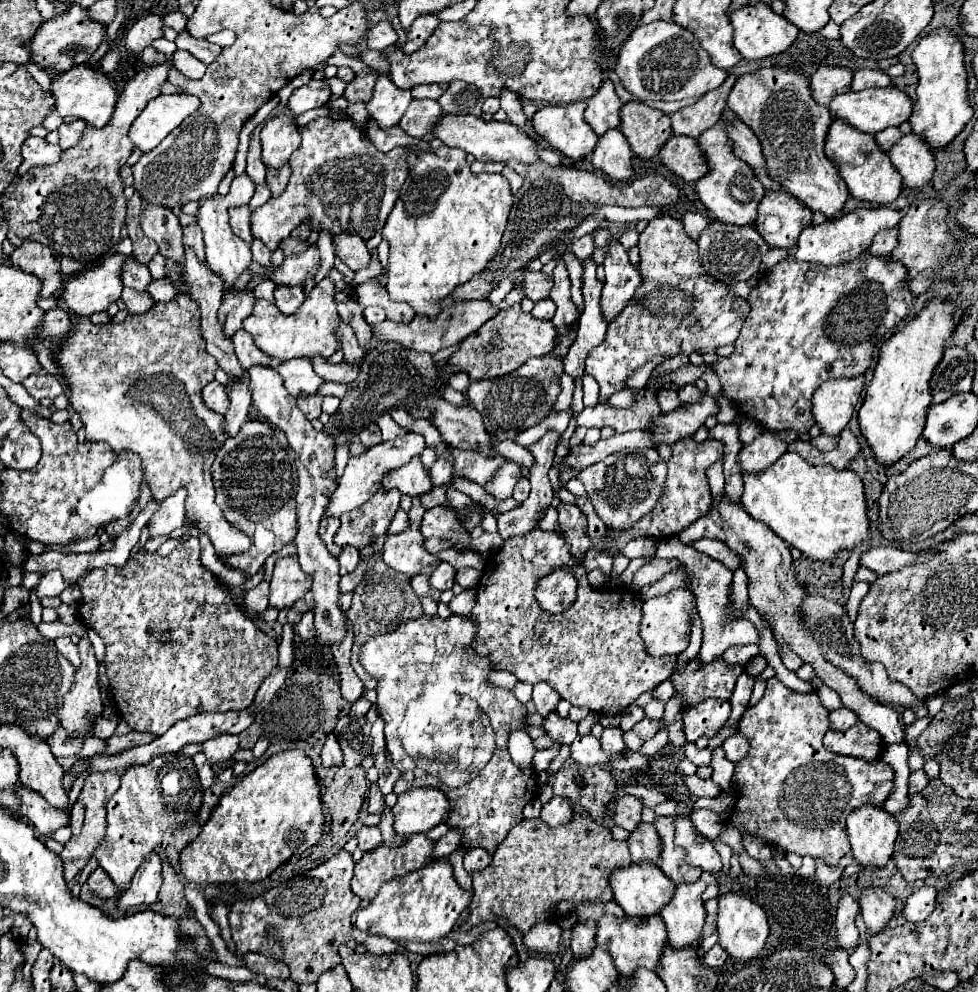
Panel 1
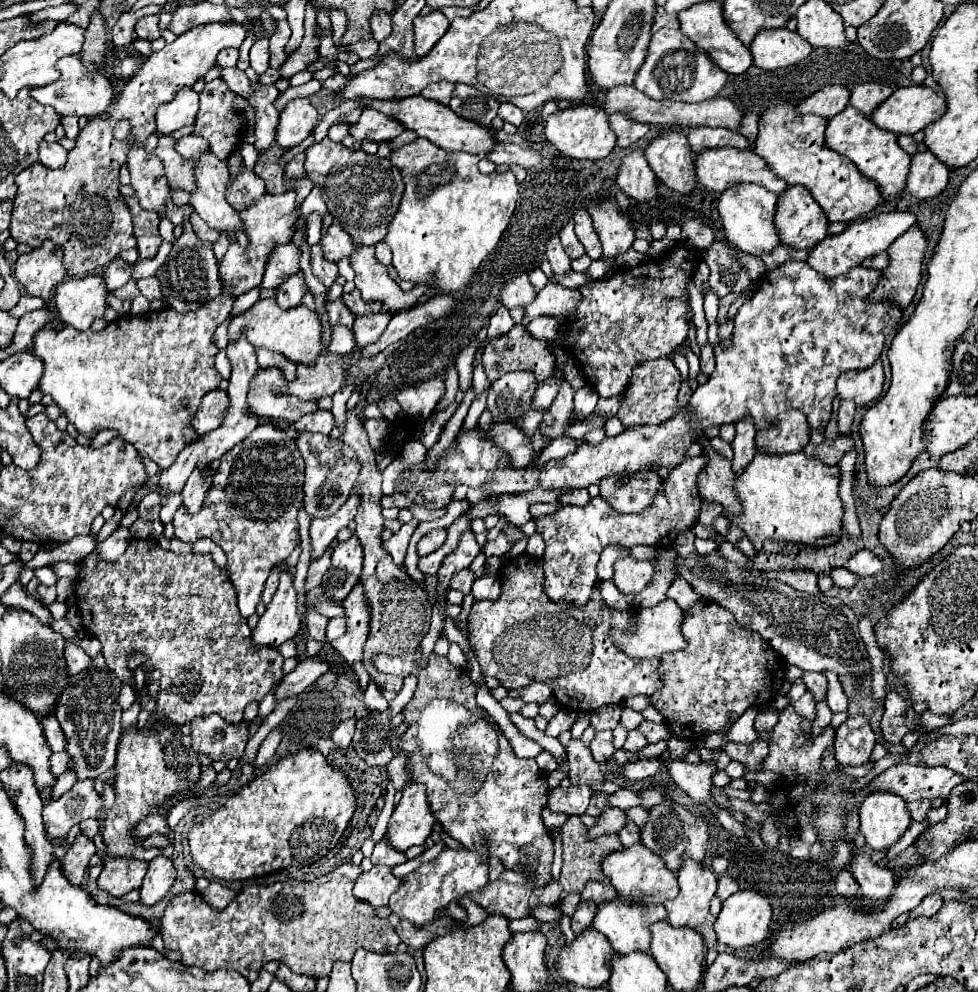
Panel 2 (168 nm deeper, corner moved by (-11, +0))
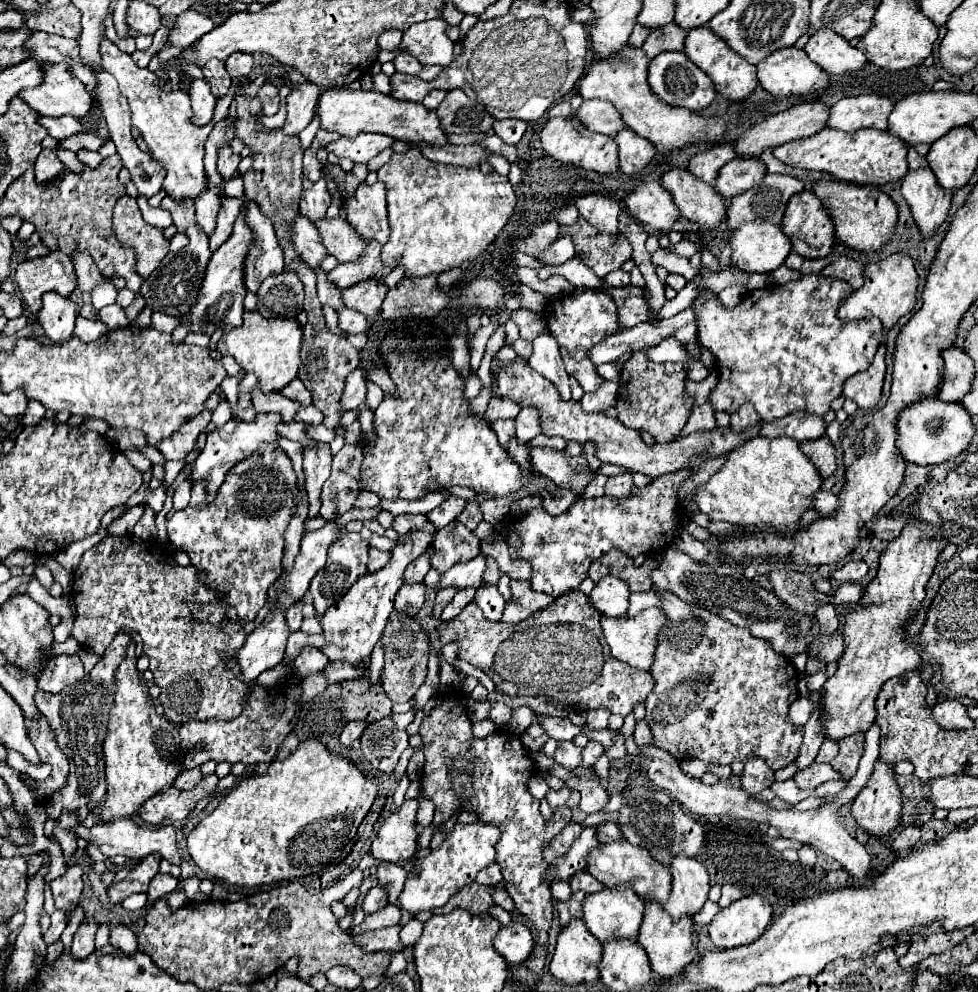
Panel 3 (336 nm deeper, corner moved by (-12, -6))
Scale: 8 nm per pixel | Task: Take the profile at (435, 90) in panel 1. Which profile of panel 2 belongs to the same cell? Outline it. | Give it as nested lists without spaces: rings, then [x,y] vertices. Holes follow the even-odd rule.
[[[431,83],[431,85],[427,85],[423,91],[421,91],[421,95],[425,97],[425,99],[433,99],[433,101],[437,101],[437,103],[441,103],[441,105],[449,105],[449,101],[451,101],[451,95],[453,95],[453,89],[455,89],[455,85],[453,83]]]

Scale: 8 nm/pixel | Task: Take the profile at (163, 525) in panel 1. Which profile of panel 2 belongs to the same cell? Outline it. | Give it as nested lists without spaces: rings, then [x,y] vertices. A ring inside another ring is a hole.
[[[195,469],[191,473],[191,477],[187,479],[183,491],[181,491],[181,497],[183,497],[183,503],[181,507],[187,511],[187,513],[195,513],[199,511],[203,499],[205,499],[205,493],[209,489],[209,483],[211,483],[211,473],[207,477],[201,477],[201,469]]]

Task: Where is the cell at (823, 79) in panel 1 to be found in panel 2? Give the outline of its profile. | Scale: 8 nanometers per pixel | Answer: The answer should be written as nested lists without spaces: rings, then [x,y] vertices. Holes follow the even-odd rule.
[[[825,85],[817,93],[809,95],[803,105],[799,105],[799,113],[815,113],[821,117],[831,119],[833,115],[841,113],[849,103],[851,91],[845,85]]]

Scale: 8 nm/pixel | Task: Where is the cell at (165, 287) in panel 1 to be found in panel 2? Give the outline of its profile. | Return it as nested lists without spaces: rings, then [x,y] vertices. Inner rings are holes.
[[[145,277],[145,279],[139,279],[137,281],[137,287],[139,287],[139,291],[149,299],[149,301],[155,301],[155,299],[159,299],[159,301],[163,301],[165,305],[167,305],[167,301],[163,299],[163,291],[161,291],[161,283],[159,283],[159,277]]]

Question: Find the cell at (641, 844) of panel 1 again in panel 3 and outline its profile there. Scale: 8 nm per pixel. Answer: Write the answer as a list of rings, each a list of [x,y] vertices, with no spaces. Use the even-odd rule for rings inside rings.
[[[606,821],[606,823],[600,823],[596,825],[596,835],[598,835],[598,841],[600,843],[612,843],[612,841],[620,841],[620,829],[614,821]]]

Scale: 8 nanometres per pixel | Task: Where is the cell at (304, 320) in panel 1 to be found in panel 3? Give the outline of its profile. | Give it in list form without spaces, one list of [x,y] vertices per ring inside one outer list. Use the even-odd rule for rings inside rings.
[[[256,311],[244,313],[244,323],[222,335],[218,341],[218,351],[230,355],[244,371],[252,371],[258,377],[260,391],[272,393],[286,387],[296,375],[300,365],[300,337],[302,327],[296,319],[264,319]]]

